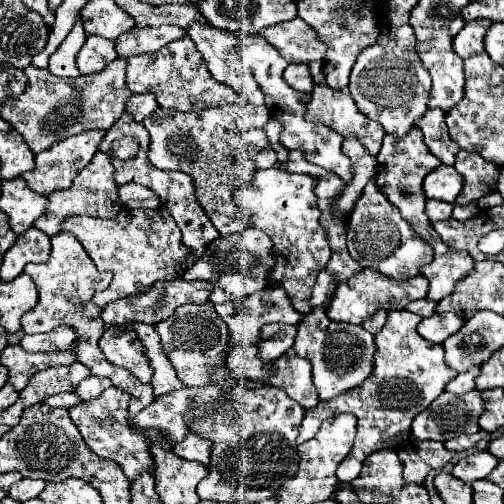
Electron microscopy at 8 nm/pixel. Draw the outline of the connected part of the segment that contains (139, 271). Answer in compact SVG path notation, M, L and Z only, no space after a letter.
M165 207L121 209L115 219L77 215L63 223L63 231L69 231L79 239L79 243L85 247L99 271L113 273L111 285L105 291L93 295L93 303L101 309L121 297L151 291L157 281L181 277L185 273L185 269L181 269L181 263L185 263L193 255L191 247L183 243L181 231L171 219L171 215L165 211Z

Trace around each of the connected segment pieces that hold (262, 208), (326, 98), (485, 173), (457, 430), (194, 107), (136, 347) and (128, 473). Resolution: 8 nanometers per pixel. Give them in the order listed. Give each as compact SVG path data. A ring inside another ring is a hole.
M271 167L265 171L257 171L255 179L241 187L233 197L239 209L251 217L251 225L263 229L273 239L277 265L271 273L271 285L283 287L291 299L291 305L303 315L313 311L309 299L315 279L331 259L327 231L319 223L321 209L317 207L315 183L319 183L319 177L315 175L291 173L287 169Z
M315 87L315 93L311 93L307 117L327 123L343 137L359 137L367 151L373 151L373 155L377 155L381 141L385 137L383 127L359 113L355 101L345 91Z
M459 151L455 159L455 169L463 175L463 195L461 203L473 203L479 197L493 193L501 167L483 159L479 153L473 151Z
M479 391L467 395L439 395L429 409L419 413L413 421L413 437L447 441L459 435L473 435L479 431L479 417L483 413L483 399Z
M189 37L177 39L161 47L157 53L129 57L127 85L133 93L153 93L161 107L177 111L203 111L209 107L219 107L237 101L237 93L231 87L211 77L205 59L199 55L195 43L191 43Z
M105 331L99 339L99 347L109 363L129 369L141 383L151 385L153 367L149 363L143 343L139 343L133 331L125 331L121 337L113 337L111 331Z
M109 387L95 403L79 403L77 407L71 407L69 415L75 421L77 429L81 431L87 447L105 459L113 459L115 463L121 465L125 477L133 483L139 479L141 473L151 473L155 475L155 459L149 455L147 441L131 431L129 425L129 395L125 391L119 391L115 387Z

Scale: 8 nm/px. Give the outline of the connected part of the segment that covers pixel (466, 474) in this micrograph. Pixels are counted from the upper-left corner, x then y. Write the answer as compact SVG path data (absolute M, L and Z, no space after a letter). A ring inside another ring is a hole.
M479 451L479 453L473 453L473 455L467 455L465 459L461 459L455 467L453 467L453 475L457 479L461 479L463 483L471 485L473 481L479 481L479 479L485 479L495 467L497 467L499 459L491 457L487 451Z

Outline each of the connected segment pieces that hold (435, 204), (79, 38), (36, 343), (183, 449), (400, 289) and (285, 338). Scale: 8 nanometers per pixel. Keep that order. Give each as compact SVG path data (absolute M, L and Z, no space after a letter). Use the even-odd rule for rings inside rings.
M427 199L425 213L427 213L427 217L431 221L449 219L451 217L451 211L453 211L453 205L451 203L443 203L443 201L437 201L437 199Z
M77 17L75 27L71 29L71 33L67 35L67 39L61 43L59 51L55 51L49 59L49 71L59 75L59 77L79 77L79 69L75 63L75 57L79 53L79 49L83 47L87 35L83 31L83 19Z
M61 325L61 327L55 327L53 331L45 333L45 335L25 335L21 339L21 347L25 351L31 351L31 353L37 353L37 351L61 351L61 349L67 349L73 345L73 341L77 339L75 337L75 329L69 327L69 325Z
M187 433L185 439L173 447L173 451L187 461L197 461L207 465L211 461L211 447L213 447L211 441L207 441L205 437L197 433Z
M363 269L363 271L359 271L359 275L355 275L355 279L349 279L347 283L341 283L337 287L335 297L331 299L331 303L327 307L327 317L331 321L361 325L365 319L373 317L379 309L385 309L385 311L405 309L411 301L425 299L427 291L429 291L429 283L423 275L417 275L415 279L409 279L409 281L393 281L393 279L387 279L379 271Z
M285 323L263 325L259 333L259 357L265 363L277 359L293 345L295 335L297 335L297 325L285 325Z

